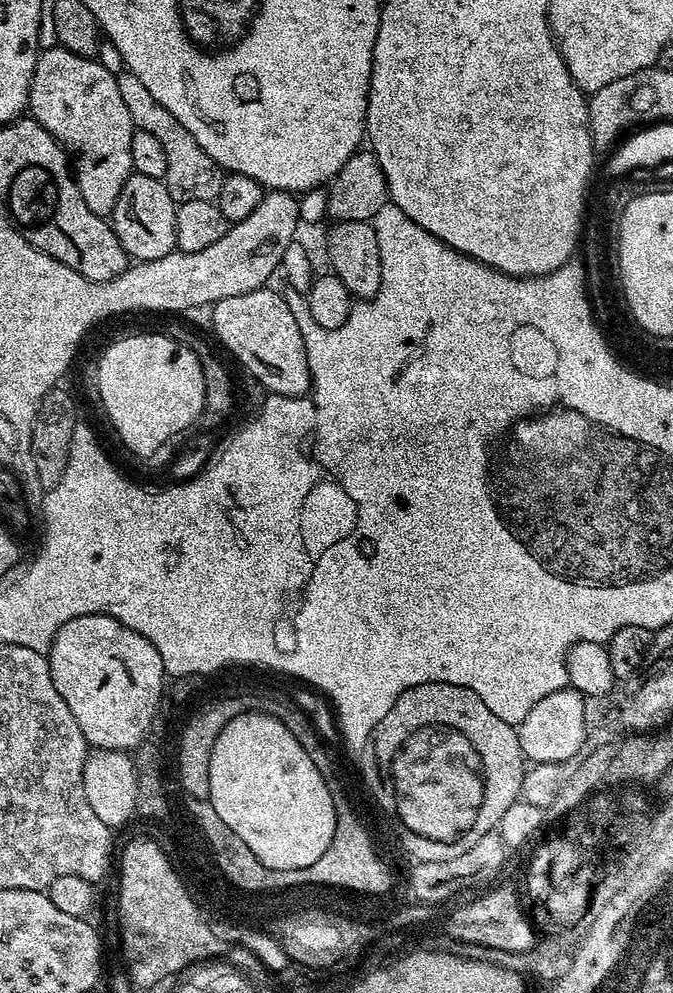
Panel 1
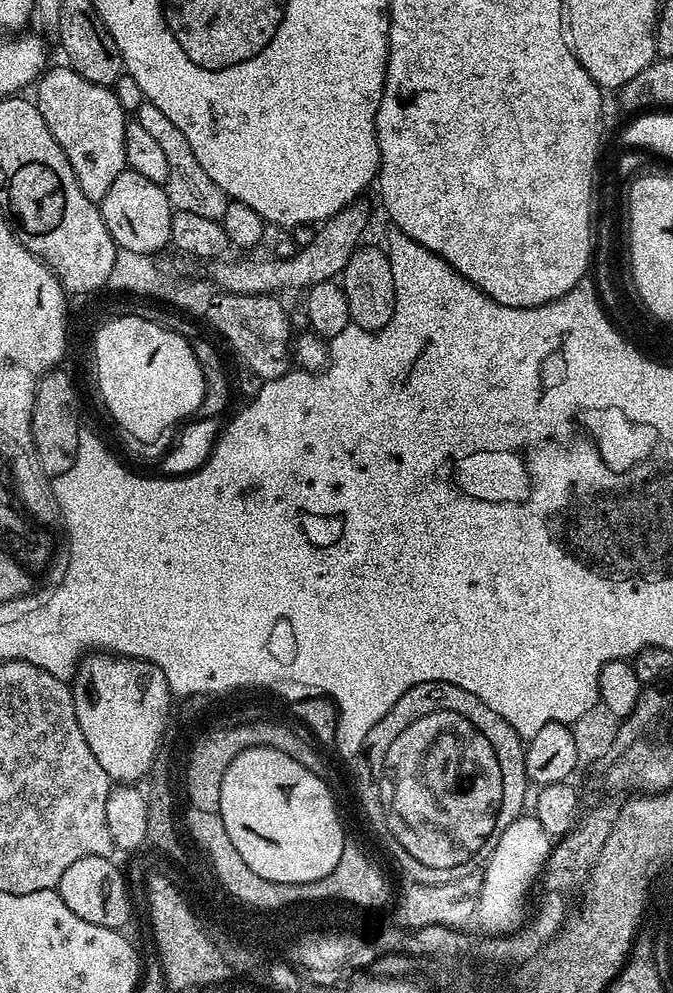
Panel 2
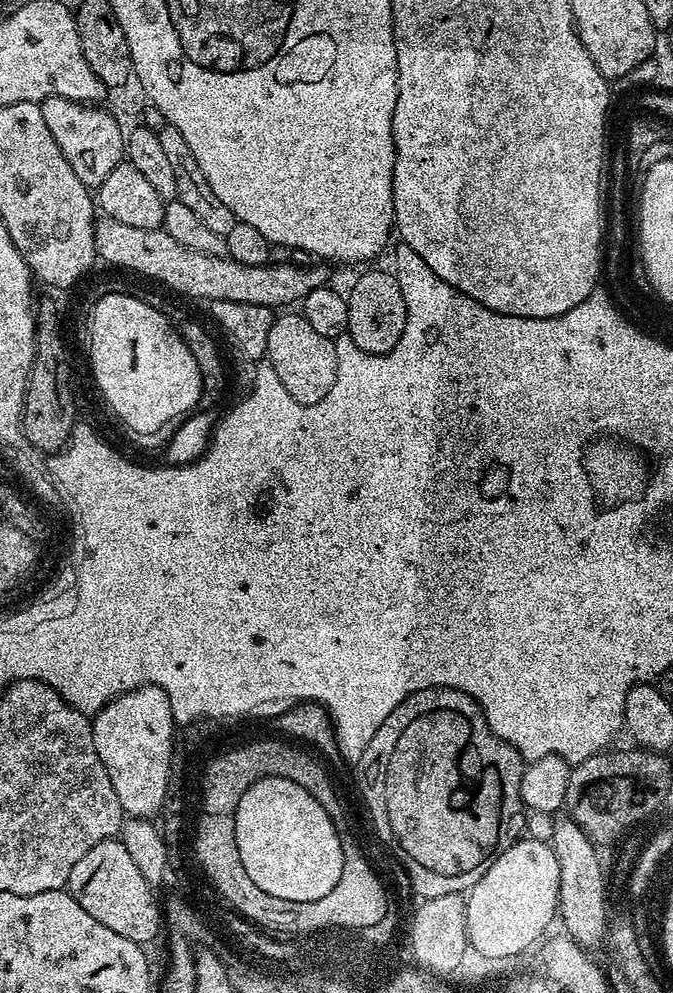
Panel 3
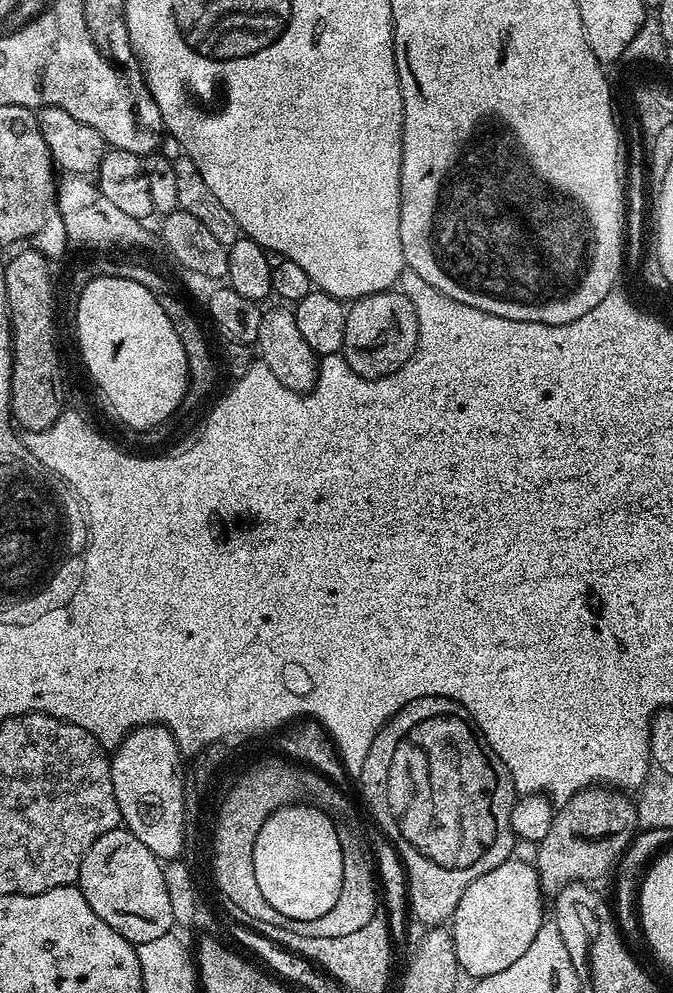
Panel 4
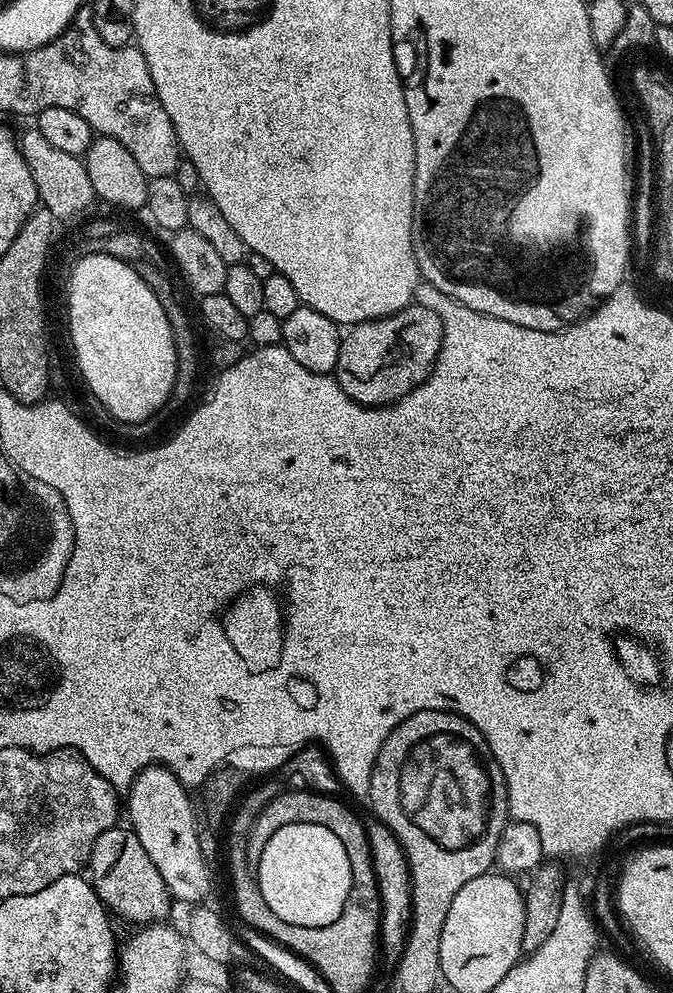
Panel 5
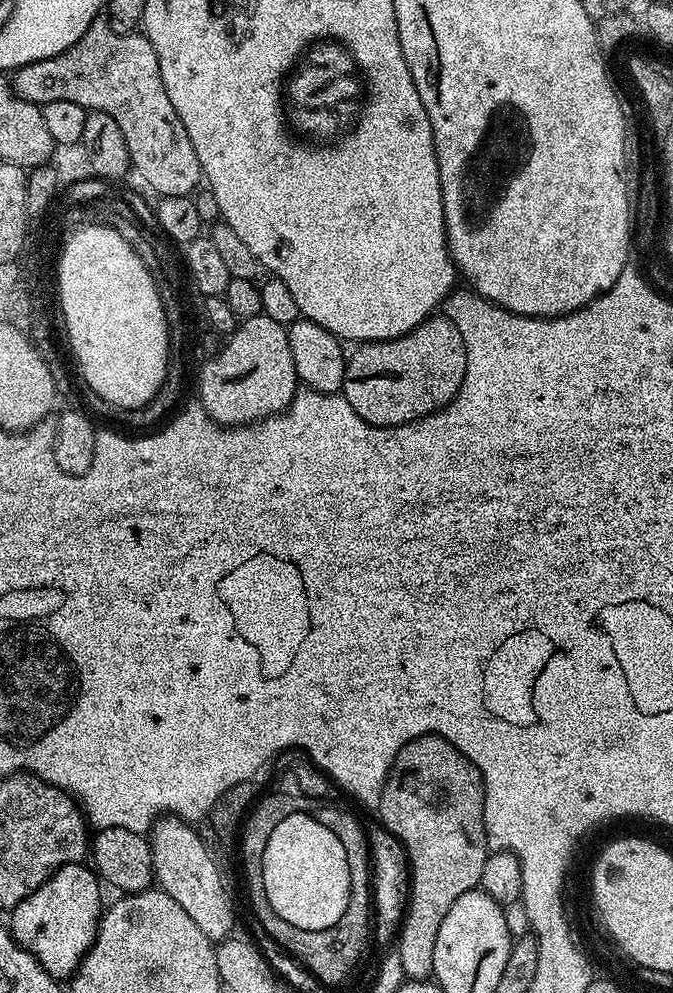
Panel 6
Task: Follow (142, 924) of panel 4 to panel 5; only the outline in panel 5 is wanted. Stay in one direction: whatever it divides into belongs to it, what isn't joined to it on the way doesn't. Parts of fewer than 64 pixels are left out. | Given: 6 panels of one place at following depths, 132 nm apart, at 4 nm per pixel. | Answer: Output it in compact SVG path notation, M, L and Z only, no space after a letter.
M117 826L106 830L106 834L94 842L90 879L92 889L113 917L121 916L129 920L132 926L158 924L169 919L168 911L174 905L173 897L166 882L162 882L162 874L158 874L158 866L150 862L150 854L142 850L142 842L138 842L131 827Z

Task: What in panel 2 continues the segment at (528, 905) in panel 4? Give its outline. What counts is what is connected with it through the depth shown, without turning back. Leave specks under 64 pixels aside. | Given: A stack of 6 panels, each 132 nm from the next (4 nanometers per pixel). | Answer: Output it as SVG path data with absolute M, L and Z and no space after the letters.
M522 814L491 845L490 853L492 857L488 860L488 865L482 868L482 879L480 882L480 899L476 901L475 915L480 916L480 924L485 933L488 934L512 934L525 923L524 903L528 900L528 891L532 888L532 879L539 877L543 873L545 864L548 863L548 856L552 853L554 840L542 830L542 822L536 820L535 815Z

